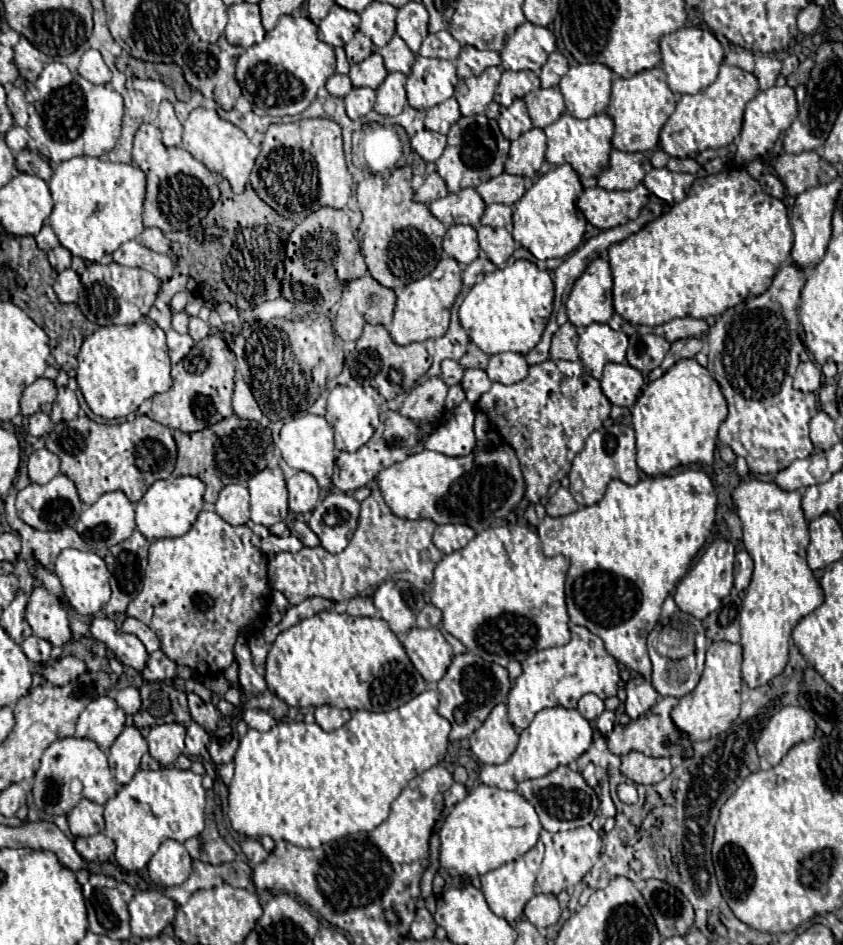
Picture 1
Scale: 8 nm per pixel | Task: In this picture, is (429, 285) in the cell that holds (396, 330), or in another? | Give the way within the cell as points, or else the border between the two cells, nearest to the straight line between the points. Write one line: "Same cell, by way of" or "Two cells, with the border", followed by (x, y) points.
Same cell, by way of (420, 314)

